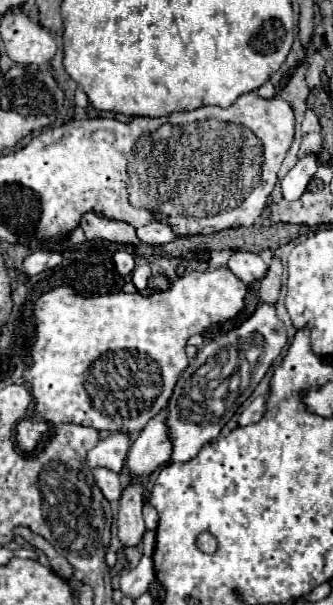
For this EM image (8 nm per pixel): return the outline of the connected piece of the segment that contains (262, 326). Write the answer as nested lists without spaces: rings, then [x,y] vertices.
[[[261,302],[253,316],[247,318],[239,328],[215,336],[209,344],[199,348],[197,356],[189,360],[189,366],[179,376],[169,400],[167,424],[173,442],[171,462],[191,460],[207,442],[219,436],[221,428],[231,420],[241,402],[251,396],[285,344],[285,326],[277,318],[275,306]]]

